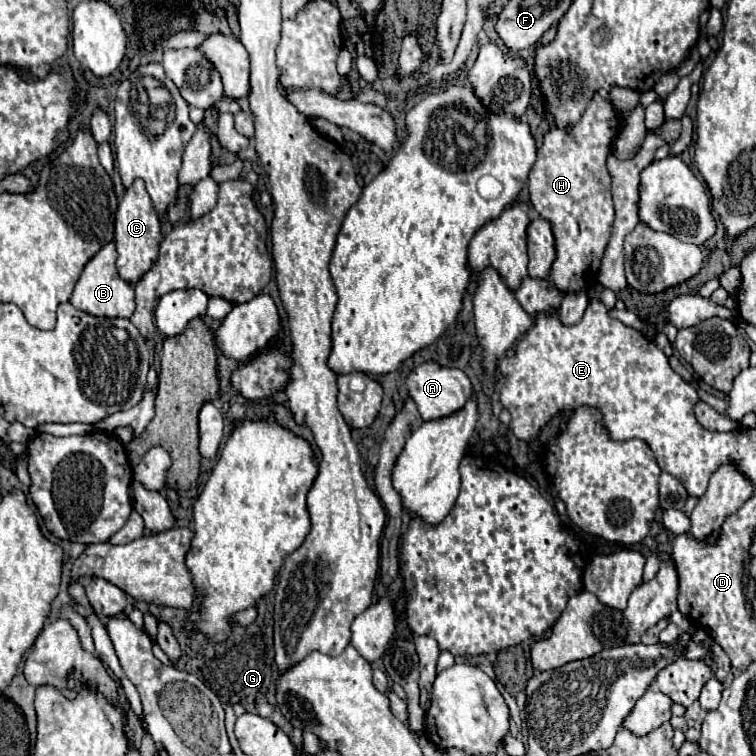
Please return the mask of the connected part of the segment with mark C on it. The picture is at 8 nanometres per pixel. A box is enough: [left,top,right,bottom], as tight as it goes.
[115,179,161,285]

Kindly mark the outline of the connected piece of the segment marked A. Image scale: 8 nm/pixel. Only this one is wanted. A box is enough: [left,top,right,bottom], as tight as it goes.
[405,361,473,421]

